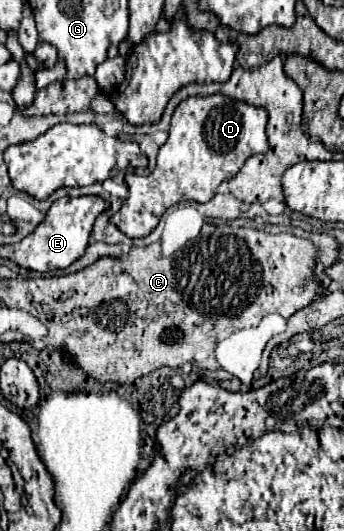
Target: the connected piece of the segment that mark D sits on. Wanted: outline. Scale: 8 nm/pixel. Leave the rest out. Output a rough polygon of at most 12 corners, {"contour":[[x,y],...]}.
{"contour":[[224,97],[172,113],[150,175],[110,221],[148,235],[268,151],[268,113]]}

